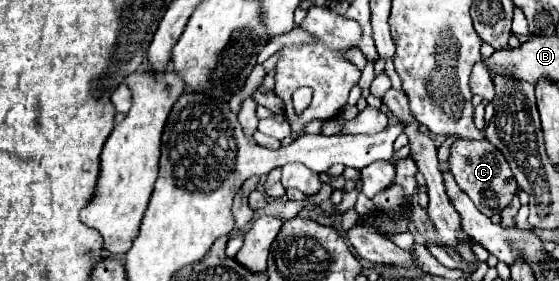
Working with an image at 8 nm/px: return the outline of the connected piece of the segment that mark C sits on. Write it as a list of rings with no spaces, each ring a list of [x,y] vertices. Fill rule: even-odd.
[[[456,140],[450,146],[448,164],[458,186],[470,196],[474,206],[488,218],[500,214],[518,192],[518,184],[510,172],[508,162],[504,160],[502,152],[496,146],[492,146],[488,140]]]

